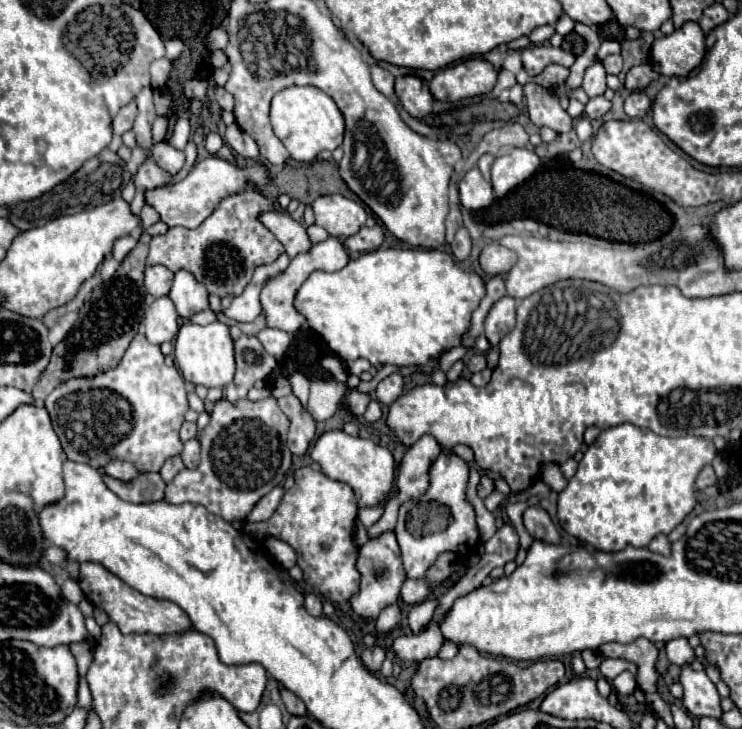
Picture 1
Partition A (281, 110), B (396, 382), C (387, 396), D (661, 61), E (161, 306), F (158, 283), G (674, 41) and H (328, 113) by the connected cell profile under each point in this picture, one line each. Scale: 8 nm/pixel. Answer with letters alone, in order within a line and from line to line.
A H
B C
D G
E
F

